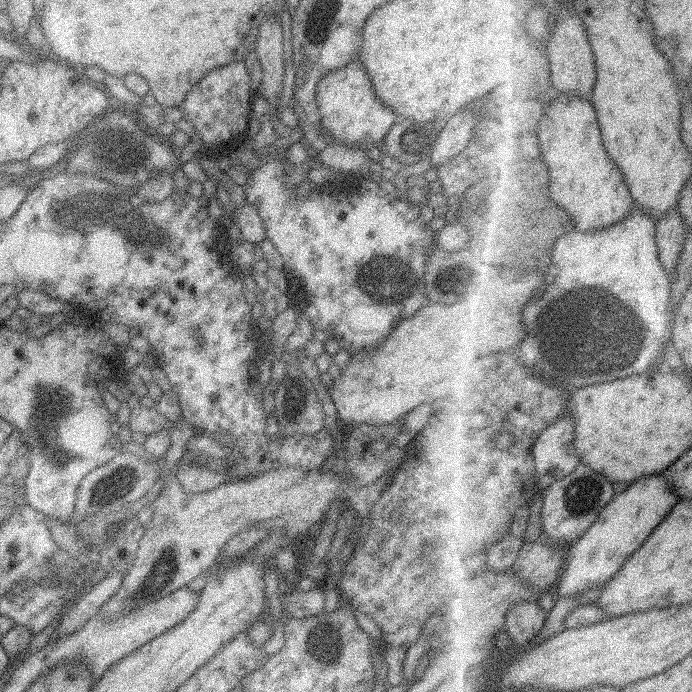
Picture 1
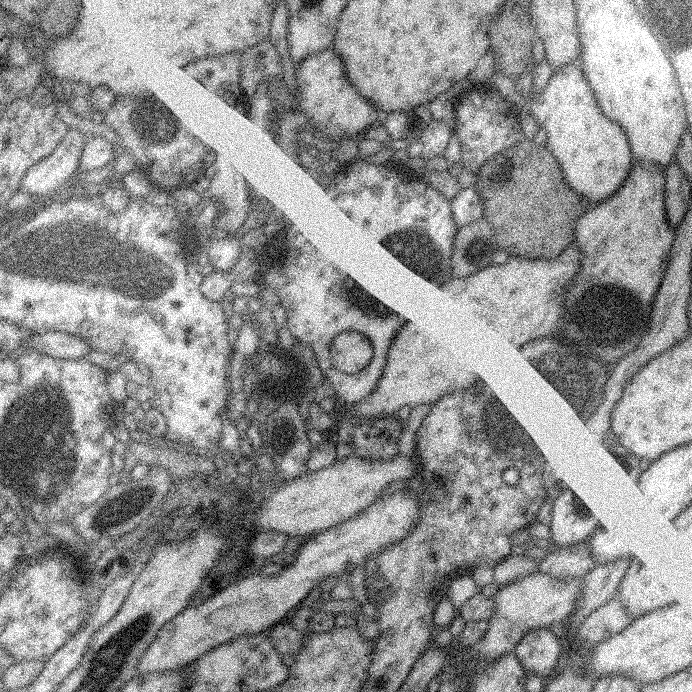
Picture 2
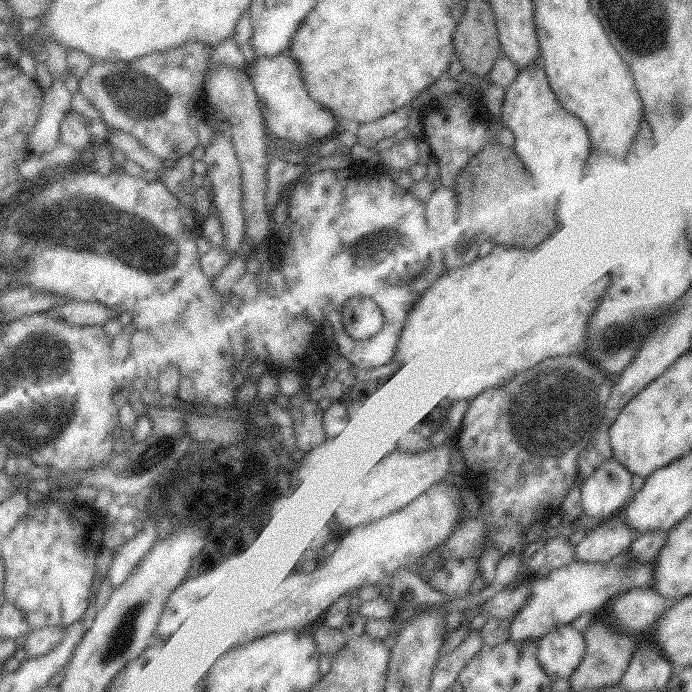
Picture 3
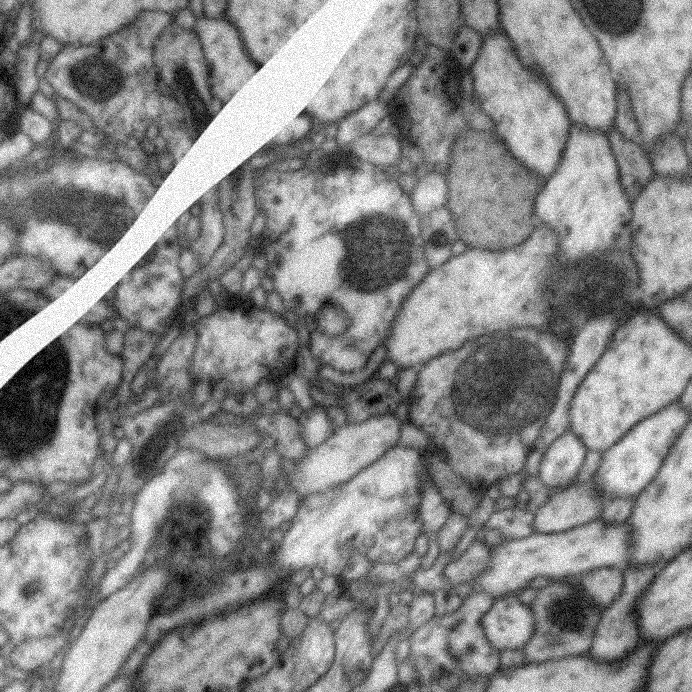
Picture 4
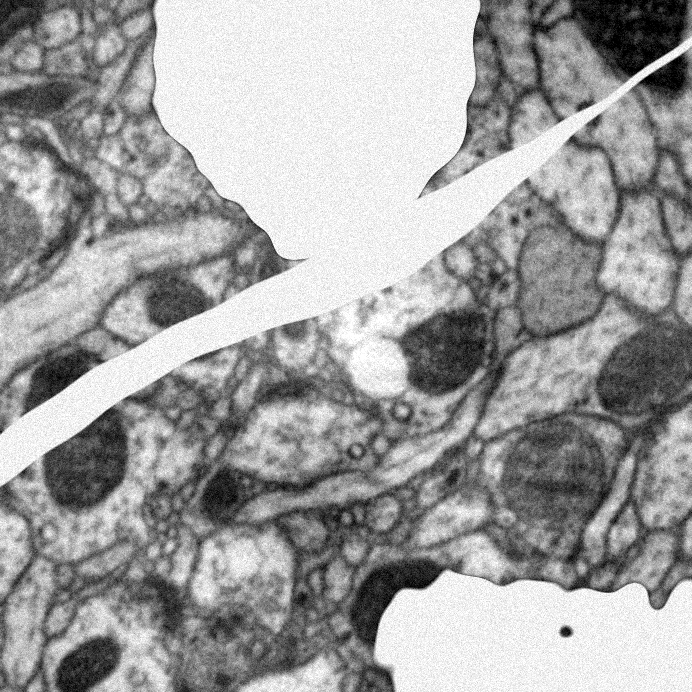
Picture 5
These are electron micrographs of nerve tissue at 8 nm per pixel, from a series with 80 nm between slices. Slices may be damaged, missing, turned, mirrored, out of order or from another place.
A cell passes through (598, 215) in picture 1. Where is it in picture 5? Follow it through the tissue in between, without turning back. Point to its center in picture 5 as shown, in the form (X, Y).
(579, 183)

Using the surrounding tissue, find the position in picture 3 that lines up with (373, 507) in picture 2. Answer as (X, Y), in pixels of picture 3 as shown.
(407, 506)

